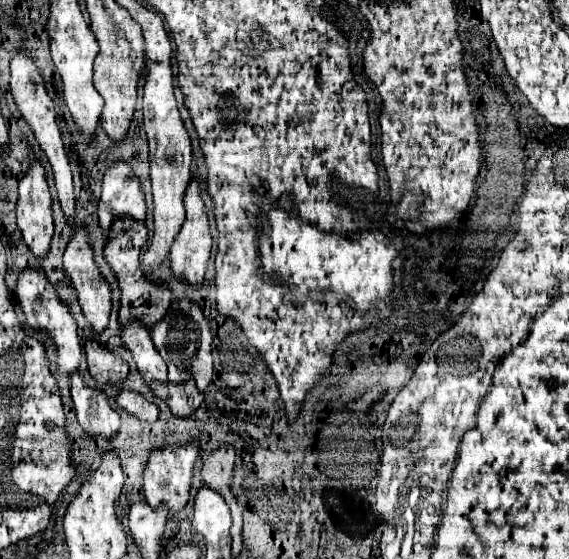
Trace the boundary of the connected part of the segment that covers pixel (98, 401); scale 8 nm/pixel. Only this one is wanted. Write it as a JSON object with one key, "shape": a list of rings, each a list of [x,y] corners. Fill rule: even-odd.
{"shape":[[[74,374],[72,380],[72,400],[78,422],[90,438],[112,440],[120,430],[118,408],[110,404],[102,390],[92,390],[84,386],[82,376]]]}

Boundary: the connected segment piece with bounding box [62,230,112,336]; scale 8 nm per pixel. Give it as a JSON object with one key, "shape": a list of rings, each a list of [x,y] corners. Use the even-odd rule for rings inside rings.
{"shape":[[[78,230],[76,236],[72,238],[72,242],[68,244],[68,248],[64,252],[64,260],[62,260],[62,270],[64,270],[66,278],[70,280],[70,286],[74,288],[74,296],[82,308],[82,314],[90,322],[90,330],[94,332],[94,336],[100,336],[104,332],[104,328],[108,326],[108,318],[110,318],[110,308],[112,308],[110,288],[102,280],[102,276],[94,264],[94,254],[92,254],[92,248],[88,246],[84,230]]]}

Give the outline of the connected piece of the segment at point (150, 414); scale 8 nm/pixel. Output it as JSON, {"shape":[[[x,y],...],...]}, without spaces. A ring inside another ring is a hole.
{"shape":[[[118,390],[116,394],[116,404],[120,408],[124,408],[126,412],[130,412],[132,416],[136,416],[140,422],[146,424],[154,424],[158,420],[158,406],[150,404],[148,400],[144,400],[140,394],[130,392],[130,390]]]}

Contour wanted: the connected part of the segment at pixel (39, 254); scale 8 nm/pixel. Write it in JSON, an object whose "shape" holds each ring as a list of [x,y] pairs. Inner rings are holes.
{"shape":[[[32,160],[32,170],[18,184],[18,228],[22,232],[22,240],[28,250],[36,256],[36,260],[44,258],[50,250],[54,220],[52,220],[52,198],[48,190],[48,182],[44,176],[44,168],[38,160]]]}

